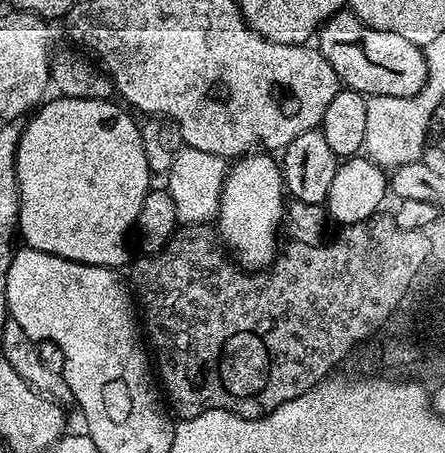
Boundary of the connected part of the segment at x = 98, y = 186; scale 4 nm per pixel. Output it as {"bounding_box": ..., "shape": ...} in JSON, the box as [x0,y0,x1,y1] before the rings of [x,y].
{"bounding_box":[17,95,151,270],"shape":[[[58,95],[57,100],[50,99],[48,102],[42,103],[28,117],[29,125],[24,125],[21,133],[21,140],[17,143],[17,192],[21,195],[21,214],[19,217],[19,236],[28,247],[46,252],[52,256],[58,256],[64,260],[70,260],[76,264],[90,264],[96,268],[112,268],[121,270],[121,267],[128,265],[131,260],[129,256],[129,248],[125,245],[125,239],[128,238],[129,232],[134,231],[137,223],[137,215],[143,206],[143,198],[151,190],[151,173],[147,166],[147,154],[143,150],[143,138],[141,137],[141,129],[138,121],[133,121],[128,116],[130,113],[126,111],[120,103],[113,104],[112,99],[105,100],[88,100],[87,98],[73,98]]]}

